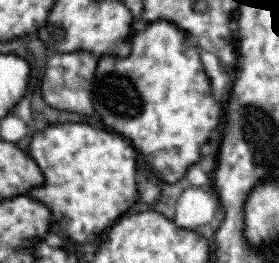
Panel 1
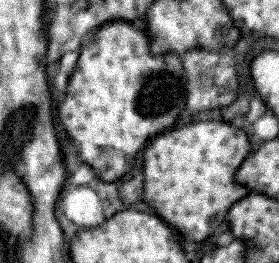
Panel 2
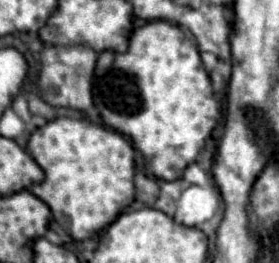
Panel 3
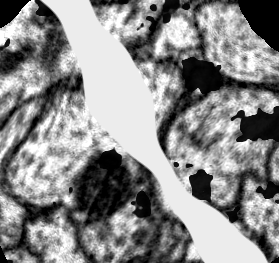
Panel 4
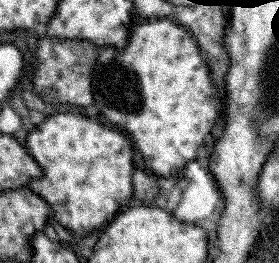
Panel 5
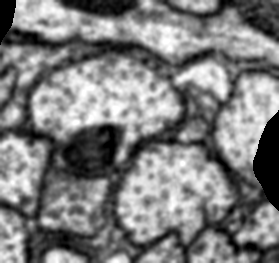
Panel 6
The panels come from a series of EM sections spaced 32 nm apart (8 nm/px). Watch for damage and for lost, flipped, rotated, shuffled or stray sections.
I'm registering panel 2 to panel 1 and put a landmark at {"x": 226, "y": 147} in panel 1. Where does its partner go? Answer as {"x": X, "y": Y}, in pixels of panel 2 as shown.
{"x": 52, "y": 147}

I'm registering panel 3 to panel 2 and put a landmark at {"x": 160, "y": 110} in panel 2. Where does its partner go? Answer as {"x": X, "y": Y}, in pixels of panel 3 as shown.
{"x": 118, "y": 110}

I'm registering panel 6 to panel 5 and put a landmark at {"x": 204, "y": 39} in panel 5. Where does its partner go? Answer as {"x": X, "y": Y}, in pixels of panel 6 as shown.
{"x": 51, "y": 61}

